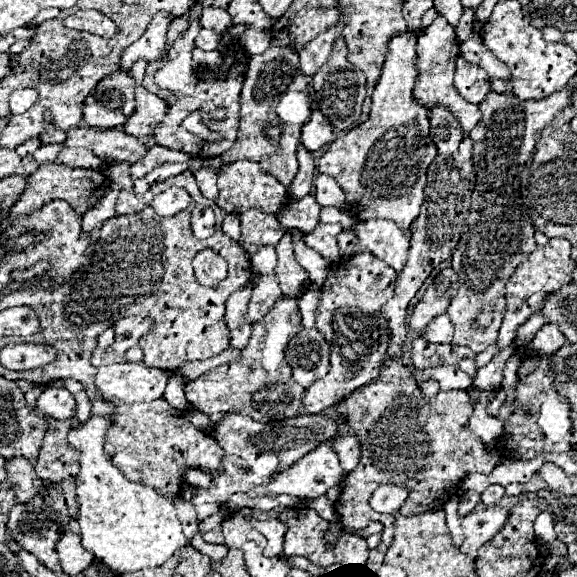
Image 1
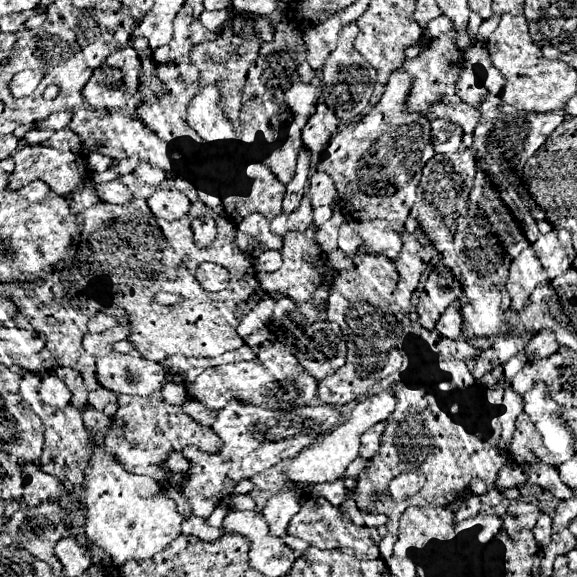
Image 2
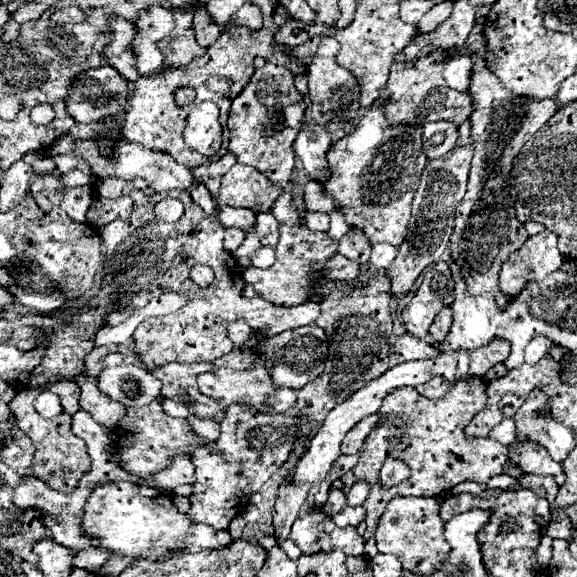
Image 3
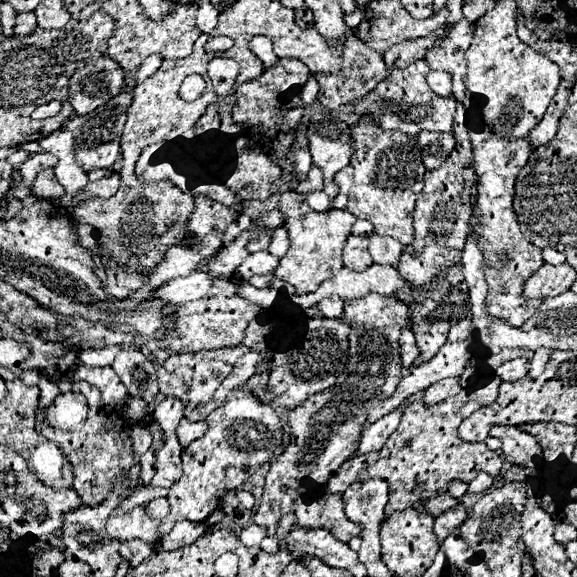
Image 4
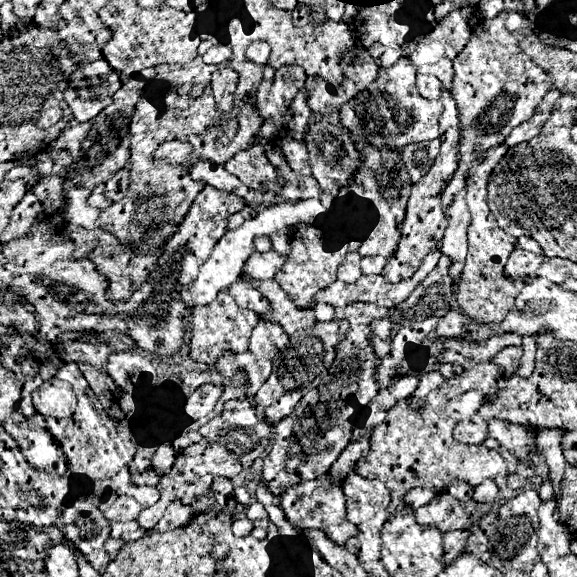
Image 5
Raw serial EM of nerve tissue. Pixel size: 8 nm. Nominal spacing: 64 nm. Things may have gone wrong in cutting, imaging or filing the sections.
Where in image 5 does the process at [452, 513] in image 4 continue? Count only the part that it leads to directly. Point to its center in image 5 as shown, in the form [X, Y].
[454, 541]

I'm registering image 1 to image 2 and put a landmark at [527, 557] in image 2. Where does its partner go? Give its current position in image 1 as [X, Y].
[527, 550]

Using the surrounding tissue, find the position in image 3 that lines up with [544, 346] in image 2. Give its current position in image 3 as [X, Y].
[543, 344]

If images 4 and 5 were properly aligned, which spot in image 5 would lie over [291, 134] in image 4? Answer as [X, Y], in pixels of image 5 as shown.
[291, 138]

